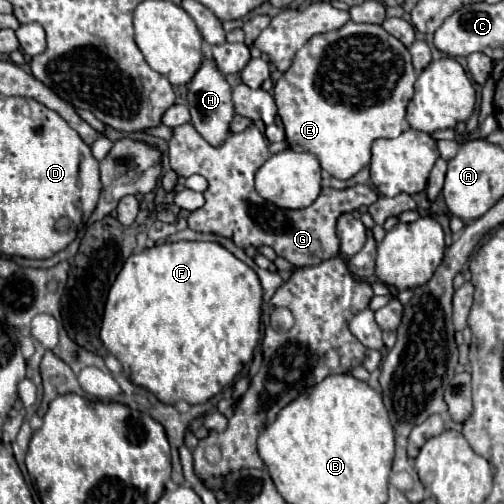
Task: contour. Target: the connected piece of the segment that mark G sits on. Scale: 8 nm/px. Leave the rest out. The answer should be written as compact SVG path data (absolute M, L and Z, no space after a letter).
M184 123L184 125L172 129L168 157L170 157L170 167L180 177L188 177L192 173L198 173L198 175L206 177L206 181L208 181L208 189L204 191L204 199L206 199L204 207L192 211L188 215L188 227L190 229L200 231L200 233L216 233L216 235L228 237L242 249L246 249L248 245L254 245L254 247L268 245L276 251L276 255L286 257L296 267L312 267L312 265L318 265L318 263L328 261L332 257L344 257L344 255L340 255L340 239L336 235L338 217L342 213L352 213L362 205L370 205L378 199L378 193L372 187L354 185L354 187L348 187L348 189L342 189L342 191L332 189L332 187L324 187L322 193L318 195L318 199L310 207L304 207L304 209L280 209L274 203L264 201L254 189L254 173L270 157L270 151L268 151L268 139L264 137L264 133L258 131L256 125L246 127L242 133L228 135L222 145L214 147L194 129L192 123Z

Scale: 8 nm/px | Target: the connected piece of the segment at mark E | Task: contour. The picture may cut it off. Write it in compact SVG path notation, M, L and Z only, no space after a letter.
M348 21L344 27L340 27L336 31L314 35L296 53L292 67L286 73L282 73L280 81L274 85L274 99L276 99L276 105L278 105L278 115L280 115L280 119L284 123L284 129L286 129L286 141L290 145L290 149L294 149L294 151L308 151L308 153L316 155L320 165L322 165L322 169L328 171L336 179L350 179L350 177L354 177L362 167L366 167L370 163L370 147L372 147L372 143L376 139L380 139L380 137L398 137L404 131L404 127L406 127L404 125L406 105L408 105L408 101L414 95L414 81L416 81L416 73L414 73L408 49L400 43L400 39L396 39L388 31L384 31L382 25L364 25L364 23Z

